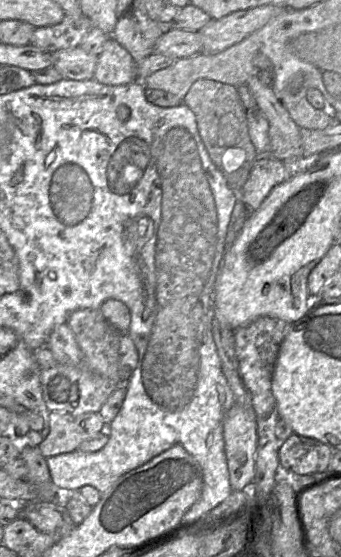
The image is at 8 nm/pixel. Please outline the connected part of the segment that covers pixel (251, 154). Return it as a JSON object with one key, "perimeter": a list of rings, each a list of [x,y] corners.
{"perimeter":[[[209,79],[196,80],[189,88],[182,103],[194,113],[200,138],[207,149],[209,157],[224,175],[236,198],[227,227],[226,251],[239,235],[248,216],[243,201],[243,186],[258,158],[258,153],[248,134],[245,109],[238,95],[237,87]]]}

